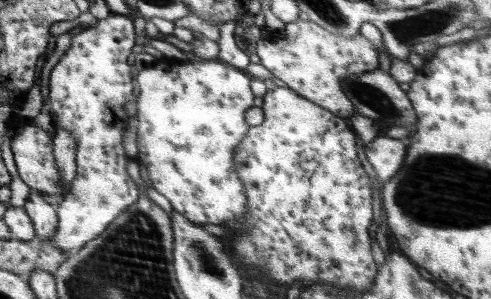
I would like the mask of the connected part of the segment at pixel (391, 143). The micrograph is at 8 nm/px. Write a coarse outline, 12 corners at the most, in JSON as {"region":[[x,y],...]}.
{"region":[[379,136],[365,148],[381,182],[395,176],[407,146]]}

